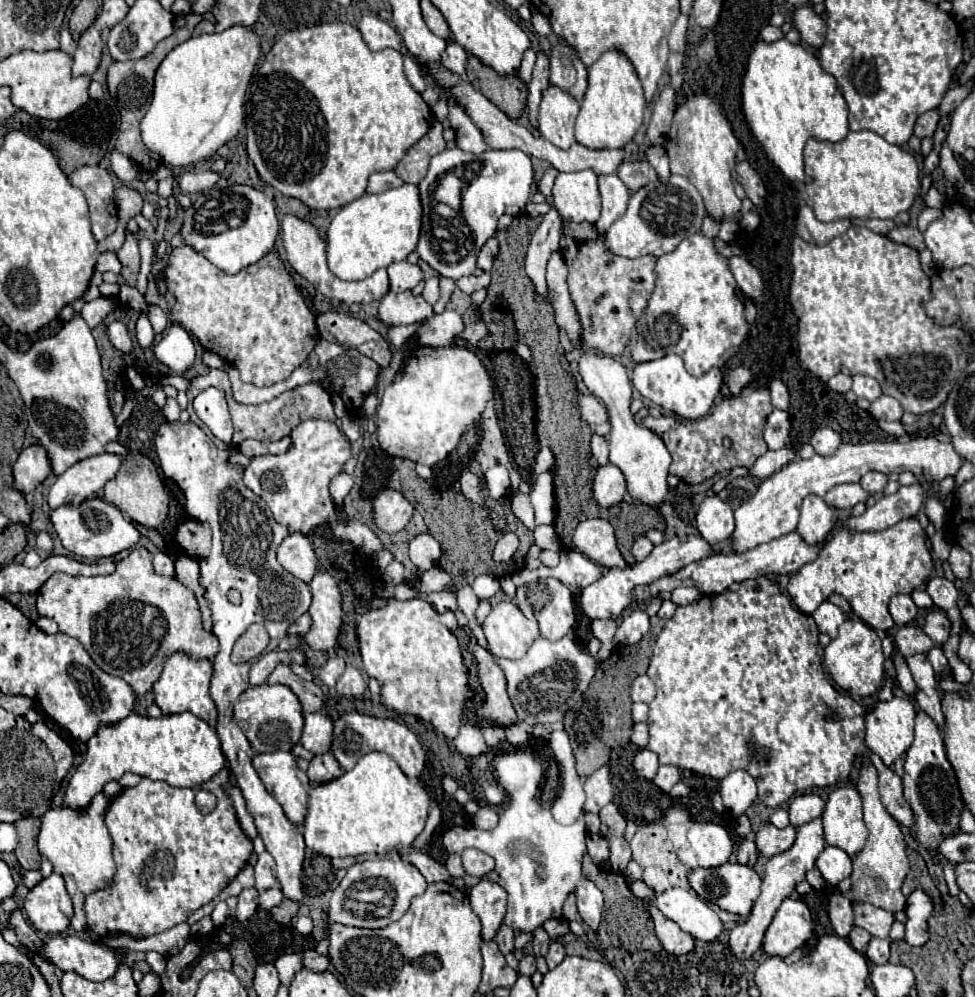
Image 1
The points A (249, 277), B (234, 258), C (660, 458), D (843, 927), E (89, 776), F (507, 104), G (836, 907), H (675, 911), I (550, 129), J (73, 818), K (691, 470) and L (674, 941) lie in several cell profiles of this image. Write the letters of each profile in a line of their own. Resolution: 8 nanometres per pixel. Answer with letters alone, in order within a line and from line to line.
A
B
C
D G
E
F
H
I
J
K
L

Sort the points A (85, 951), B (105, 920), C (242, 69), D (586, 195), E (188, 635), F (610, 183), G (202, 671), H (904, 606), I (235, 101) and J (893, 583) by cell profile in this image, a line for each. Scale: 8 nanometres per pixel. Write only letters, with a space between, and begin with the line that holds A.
A
B
C I
D
E
F
G
H
J

